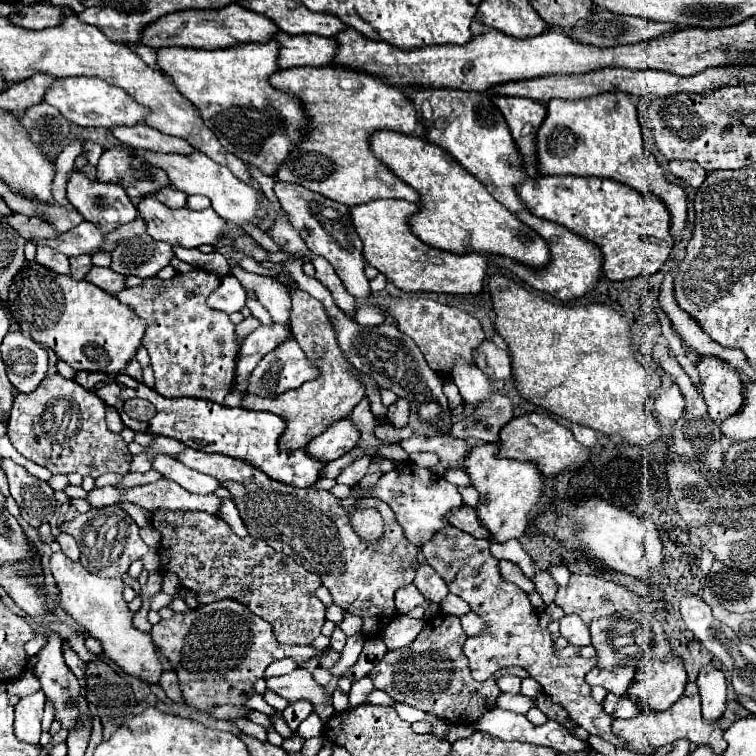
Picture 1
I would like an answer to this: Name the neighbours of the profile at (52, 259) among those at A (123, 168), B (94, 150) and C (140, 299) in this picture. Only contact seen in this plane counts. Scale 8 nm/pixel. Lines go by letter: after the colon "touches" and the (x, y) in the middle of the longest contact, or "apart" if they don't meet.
A: apart
B: apart
C: apart

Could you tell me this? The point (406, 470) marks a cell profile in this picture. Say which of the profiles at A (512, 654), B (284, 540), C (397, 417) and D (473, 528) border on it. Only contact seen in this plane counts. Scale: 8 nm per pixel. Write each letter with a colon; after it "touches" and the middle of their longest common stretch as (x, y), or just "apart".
A: touches (434, 535)
B: touches (396, 519)
C: apart
D: touches (451, 513)

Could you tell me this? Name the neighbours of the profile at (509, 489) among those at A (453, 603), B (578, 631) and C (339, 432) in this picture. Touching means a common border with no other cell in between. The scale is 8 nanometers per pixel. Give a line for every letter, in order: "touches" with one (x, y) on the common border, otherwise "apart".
A: apart
B: apart
C: apart

